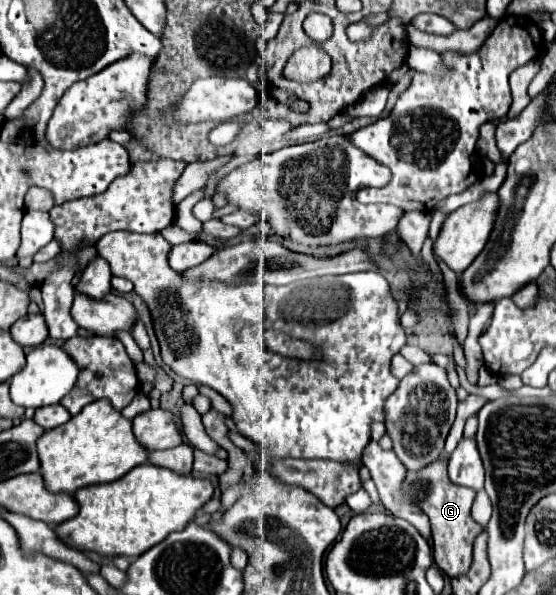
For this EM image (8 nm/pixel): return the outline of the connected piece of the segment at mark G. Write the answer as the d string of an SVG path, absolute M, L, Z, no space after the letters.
M437 460L419 472L407 472L405 494L411 502L419 504L419 508L429 516L435 564L449 578L457 578L469 572L471 558L473 558L473 540L479 536L483 526L471 518L471 504L475 500L475 492L453 484L445 468L447 468L447 462Z

